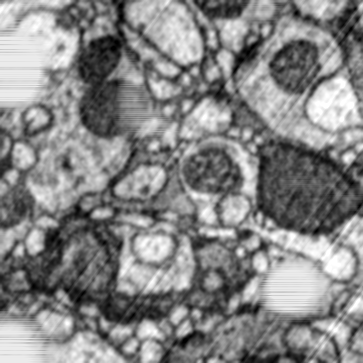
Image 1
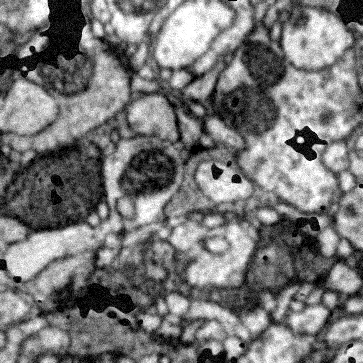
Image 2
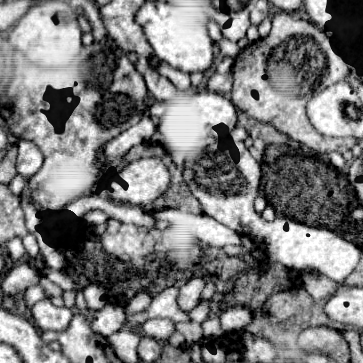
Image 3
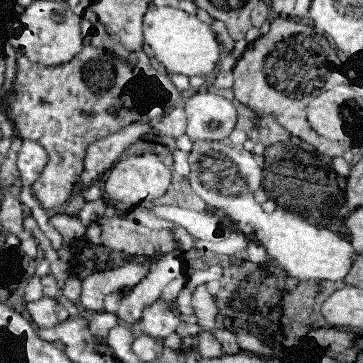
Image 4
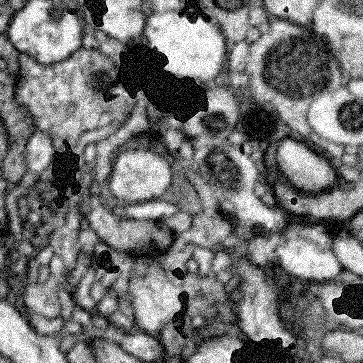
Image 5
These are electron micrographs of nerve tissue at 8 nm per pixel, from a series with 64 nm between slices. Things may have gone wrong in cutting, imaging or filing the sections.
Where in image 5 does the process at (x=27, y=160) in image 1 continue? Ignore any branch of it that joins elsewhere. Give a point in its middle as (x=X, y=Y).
(x=40, y=151)

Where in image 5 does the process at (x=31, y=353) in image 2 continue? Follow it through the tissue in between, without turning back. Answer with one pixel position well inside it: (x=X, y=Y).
(x=353, y=349)

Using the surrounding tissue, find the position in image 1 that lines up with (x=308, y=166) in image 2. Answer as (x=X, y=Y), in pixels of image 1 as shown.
(x=54, y=166)

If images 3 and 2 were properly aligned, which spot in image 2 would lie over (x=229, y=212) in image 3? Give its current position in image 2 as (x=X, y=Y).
(x=133, y=212)

